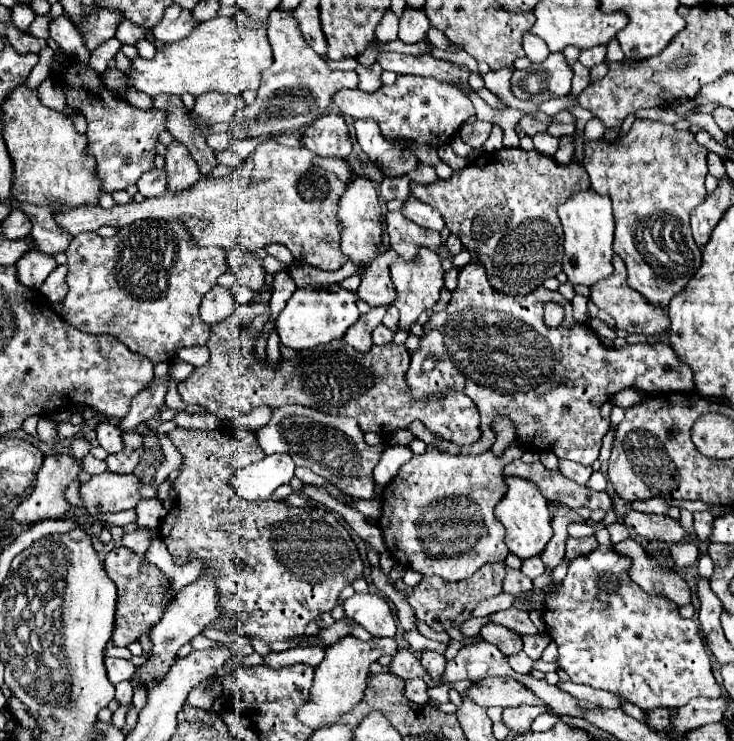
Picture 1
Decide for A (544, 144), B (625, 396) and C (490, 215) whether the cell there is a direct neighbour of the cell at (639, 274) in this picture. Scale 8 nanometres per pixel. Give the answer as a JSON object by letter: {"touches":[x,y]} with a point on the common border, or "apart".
{"A":"apart","B":"apart","C":{"touches":[586,172]}}

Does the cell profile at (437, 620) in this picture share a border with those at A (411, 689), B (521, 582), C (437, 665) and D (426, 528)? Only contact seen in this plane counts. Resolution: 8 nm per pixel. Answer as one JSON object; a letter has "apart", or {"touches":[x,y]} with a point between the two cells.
{"A":"apart","B":{"touches":[503,579]},"C":"apart","D":{"touches":[465,578]}}

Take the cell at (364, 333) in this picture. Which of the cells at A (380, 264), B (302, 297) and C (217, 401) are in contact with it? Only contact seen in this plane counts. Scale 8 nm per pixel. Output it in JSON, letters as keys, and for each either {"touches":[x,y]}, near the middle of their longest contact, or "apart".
{"A":{"touches":[380,305]},"B":{"touches":[351,326]},"C":{"touches":[353,348]}}

